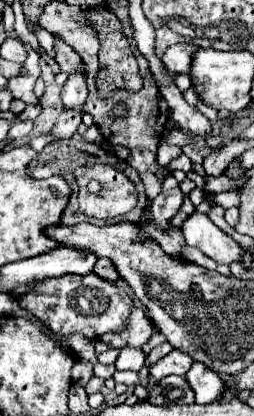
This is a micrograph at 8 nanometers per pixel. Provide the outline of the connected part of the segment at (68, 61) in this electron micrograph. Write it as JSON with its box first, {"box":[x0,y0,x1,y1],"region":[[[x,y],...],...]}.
{"box":[54,36,82,74],"region":[[[54,36],[56,44],[54,44],[54,50],[56,50],[56,56],[54,56],[54,62],[60,66],[62,72],[70,74],[72,70],[76,70],[76,62],[82,62],[80,56],[74,52],[72,46],[68,46],[60,36]]]}

